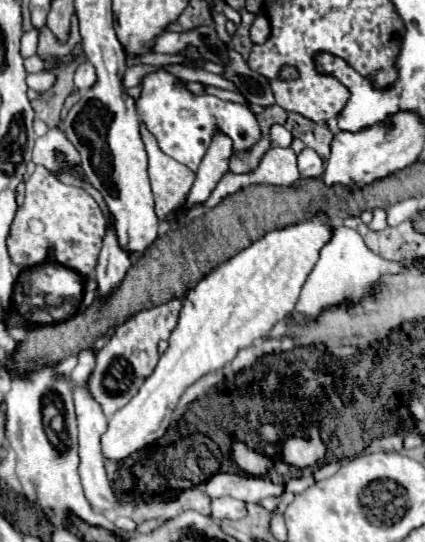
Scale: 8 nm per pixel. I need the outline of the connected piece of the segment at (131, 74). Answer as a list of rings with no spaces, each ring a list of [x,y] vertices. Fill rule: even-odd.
[[[132,66],[126,70],[124,74],[124,86],[126,88],[134,88],[140,82],[140,74],[146,74],[148,70],[156,70],[156,66]]]

